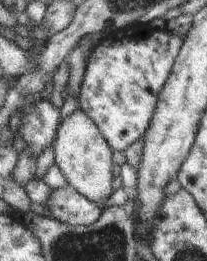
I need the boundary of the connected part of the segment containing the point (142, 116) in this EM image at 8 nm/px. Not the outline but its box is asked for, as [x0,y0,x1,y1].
[79,24,182,152]

